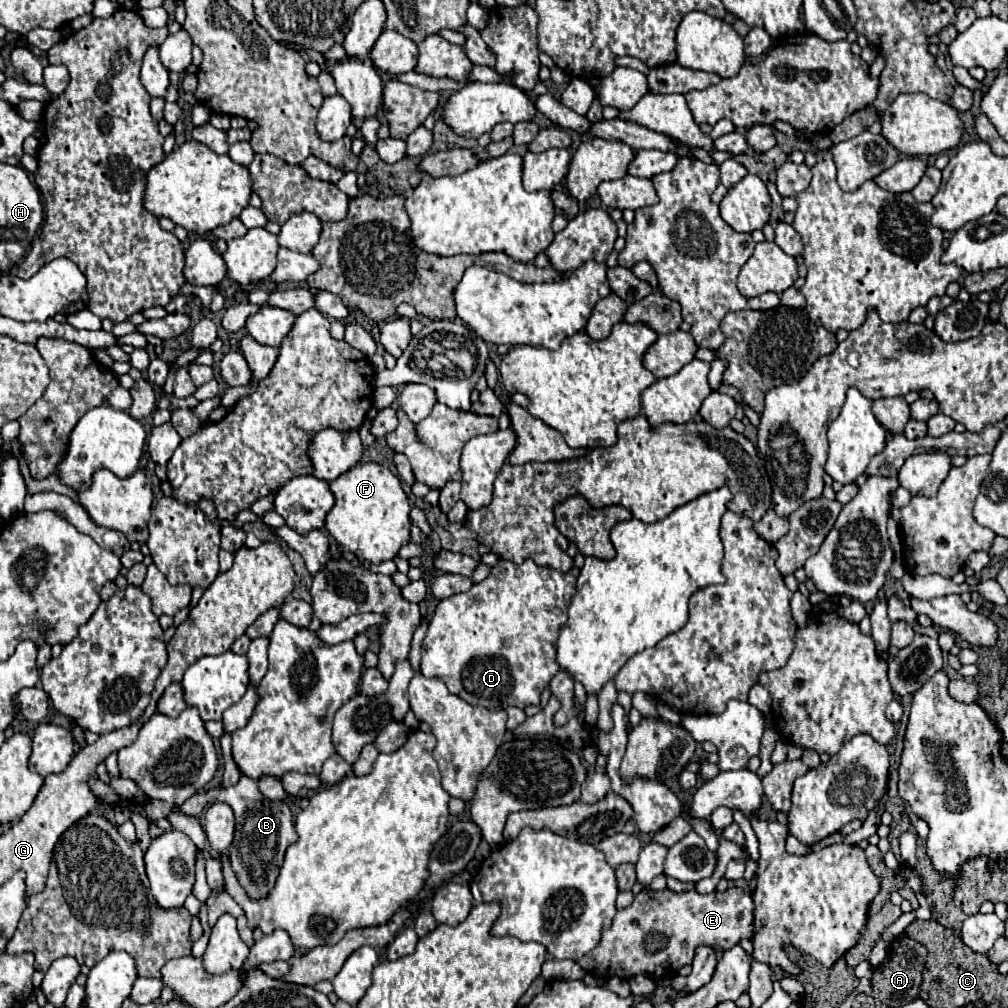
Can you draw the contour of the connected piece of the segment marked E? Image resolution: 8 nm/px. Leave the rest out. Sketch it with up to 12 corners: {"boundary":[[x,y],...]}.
{"boundary":[[643,889],[581,961],[667,979],[753,937],[753,897]]}

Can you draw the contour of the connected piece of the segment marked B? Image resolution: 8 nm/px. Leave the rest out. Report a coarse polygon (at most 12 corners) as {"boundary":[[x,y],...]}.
{"boundary":[[251,777],[195,793],[181,809],[198,817],[223,802],[235,813],[227,851],[253,897],[275,885],[297,841],[293,813]]}

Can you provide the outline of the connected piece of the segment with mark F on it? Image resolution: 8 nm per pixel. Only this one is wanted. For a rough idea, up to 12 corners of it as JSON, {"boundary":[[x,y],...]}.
{"boundary":[[359,463],[329,483],[325,529],[383,563],[409,543],[397,475]]}

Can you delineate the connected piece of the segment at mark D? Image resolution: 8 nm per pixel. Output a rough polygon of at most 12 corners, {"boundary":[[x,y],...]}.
{"boundary":[[499,559],[439,601],[421,673],[539,705],[575,577]]}

